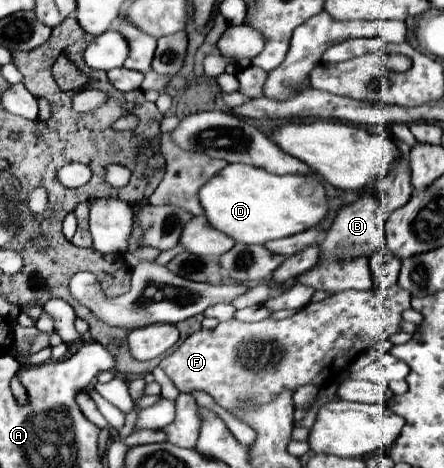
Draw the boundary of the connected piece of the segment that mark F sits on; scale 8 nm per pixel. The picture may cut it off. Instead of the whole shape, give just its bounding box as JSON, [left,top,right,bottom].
[160,283,410,409]

